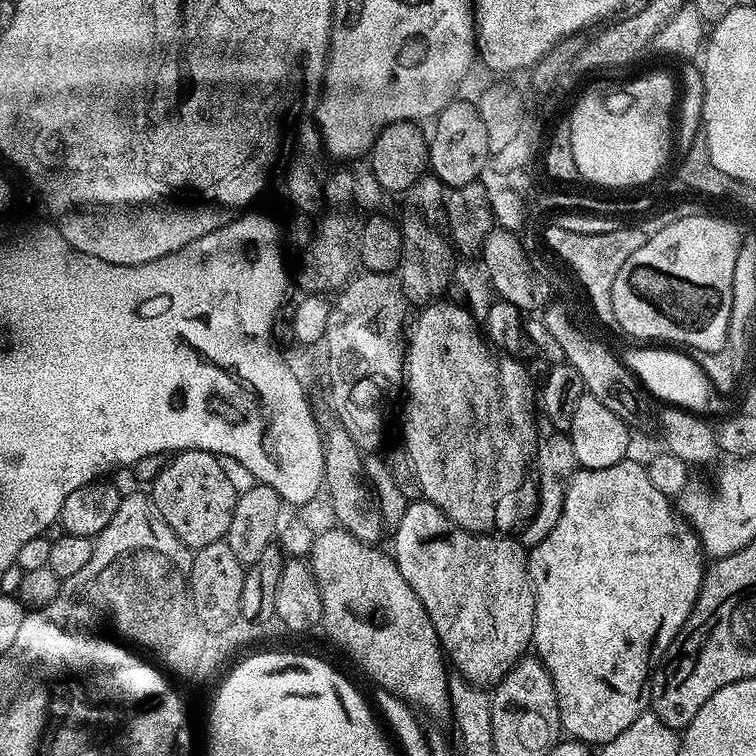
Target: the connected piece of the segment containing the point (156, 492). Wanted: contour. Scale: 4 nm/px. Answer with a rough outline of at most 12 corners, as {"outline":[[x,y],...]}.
{"outline":[[177,452],[152,481],[189,550],[227,537],[238,494],[219,456]]}

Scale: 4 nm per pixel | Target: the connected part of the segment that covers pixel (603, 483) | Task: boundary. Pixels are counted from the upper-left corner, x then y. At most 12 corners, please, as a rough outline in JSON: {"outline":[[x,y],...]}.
{"outline":[[647,467],[577,470],[528,553],[561,729],[649,711],[706,557]]}

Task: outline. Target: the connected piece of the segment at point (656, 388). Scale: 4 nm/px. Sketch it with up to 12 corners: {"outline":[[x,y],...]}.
{"outline":[[636,346],[624,364],[663,403],[697,414],[715,390],[691,355]]}

